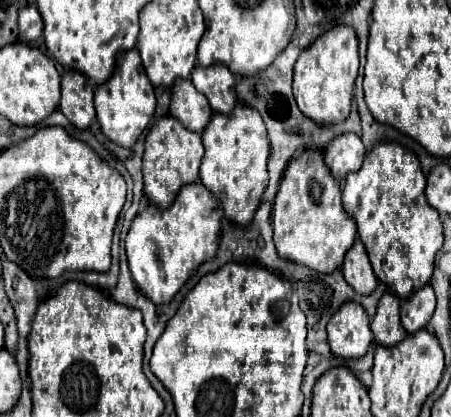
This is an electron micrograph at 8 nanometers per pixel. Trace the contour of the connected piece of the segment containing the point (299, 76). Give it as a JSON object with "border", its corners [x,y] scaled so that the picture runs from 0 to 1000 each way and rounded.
{"border":[[[780,62],[718,77],[665,129],[652,158],[652,235],[661,259],[705,297],[745,297],[772,283],[785,192],[794,182],[794,86]]]}

